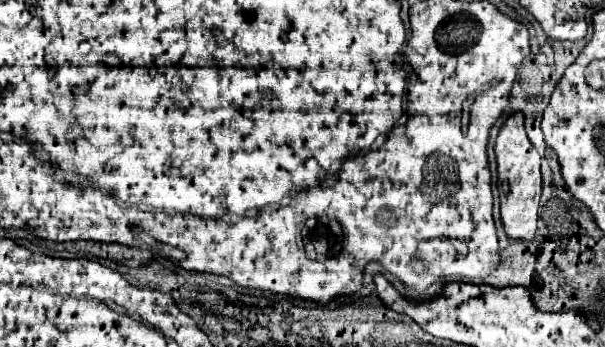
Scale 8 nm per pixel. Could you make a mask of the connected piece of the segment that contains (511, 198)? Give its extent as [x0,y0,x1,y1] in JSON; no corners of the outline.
[494,112,542,240]

